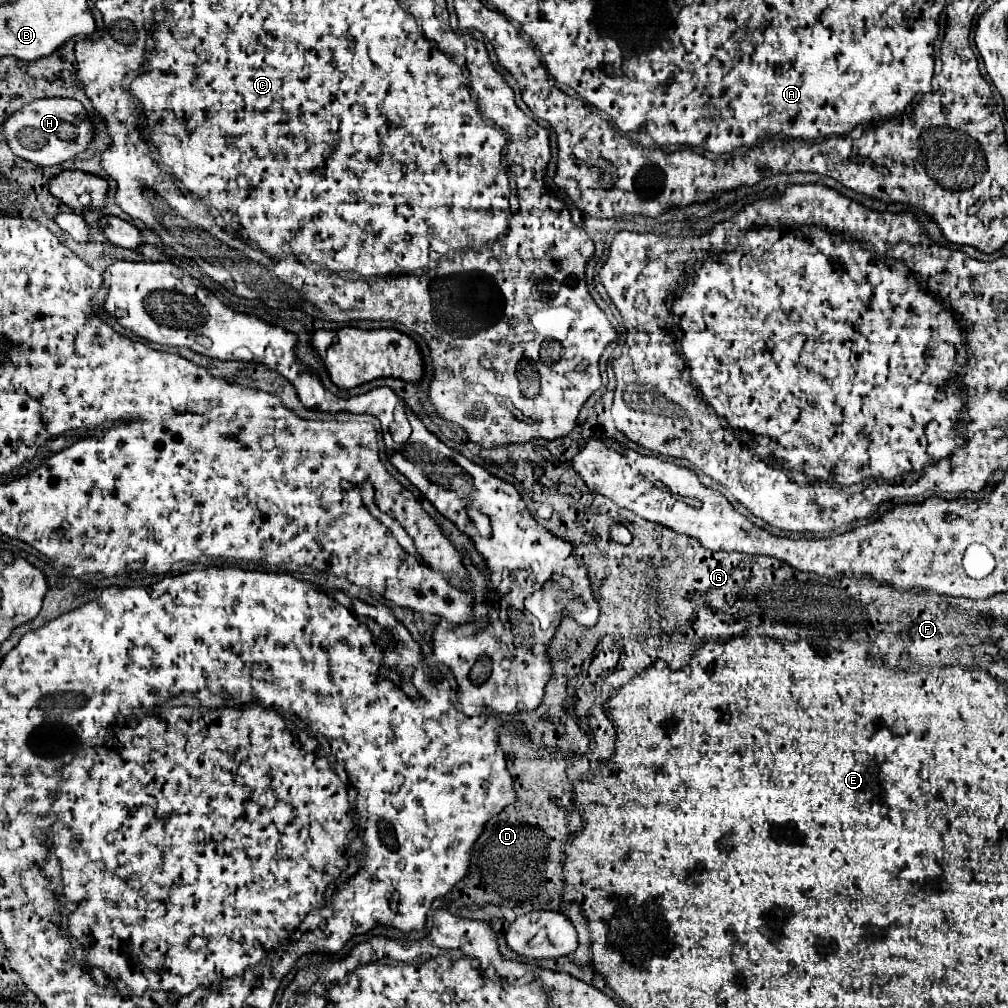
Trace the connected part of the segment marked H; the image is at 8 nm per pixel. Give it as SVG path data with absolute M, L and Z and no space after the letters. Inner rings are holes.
M39 98L7 116L3 122L3 132L15 156L37 166L53 166L85 152L93 140L95 128L87 120L81 102L69 98Z

